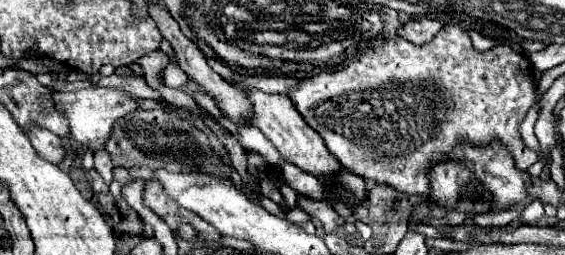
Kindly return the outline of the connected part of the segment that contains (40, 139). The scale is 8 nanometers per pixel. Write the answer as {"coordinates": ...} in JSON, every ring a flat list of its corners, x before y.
{"coordinates":[[27,127,27,137,33,145,33,149,51,163,59,163,59,159,63,159,63,147,61,141,55,133,47,131,45,127]]}

